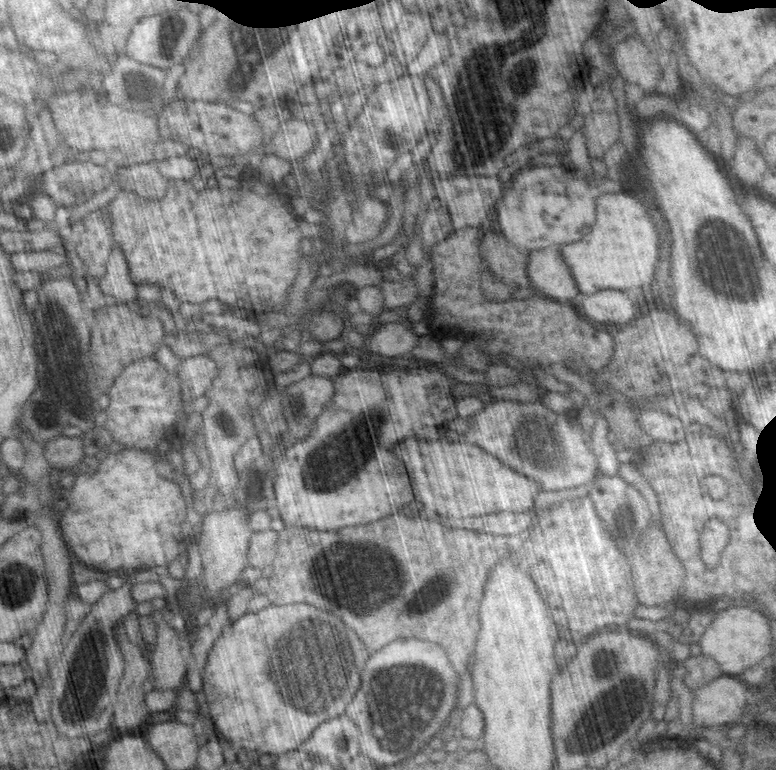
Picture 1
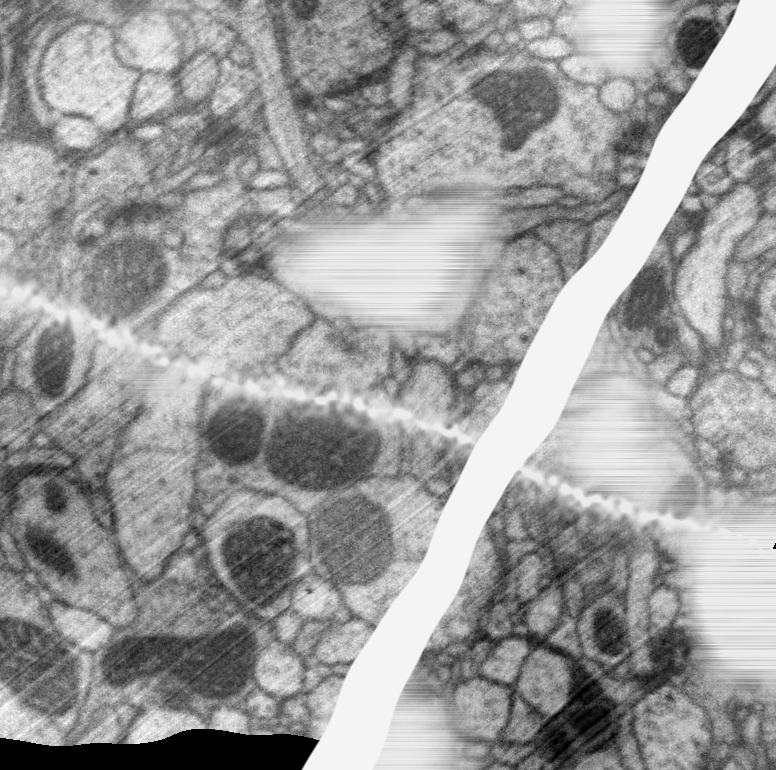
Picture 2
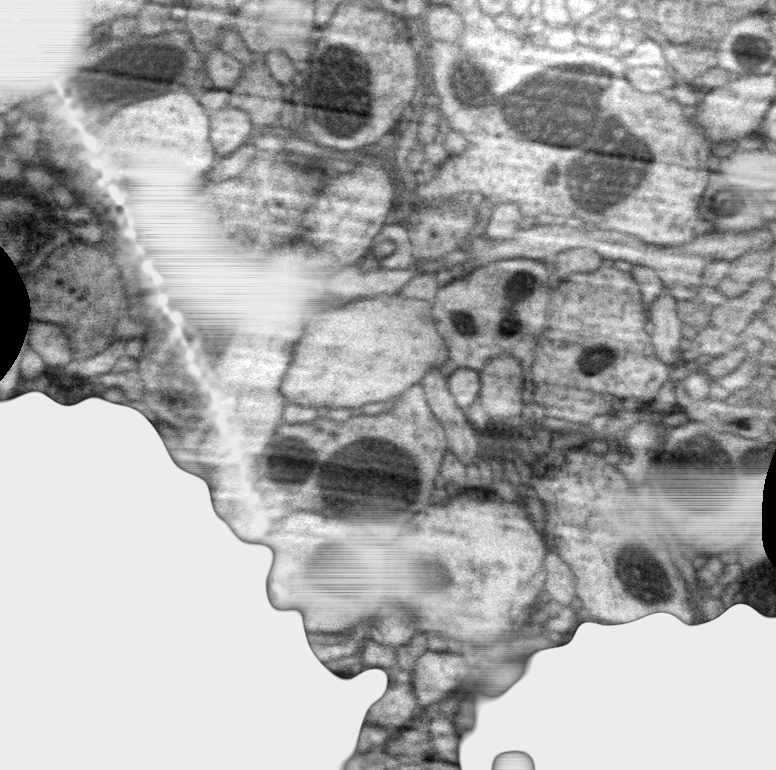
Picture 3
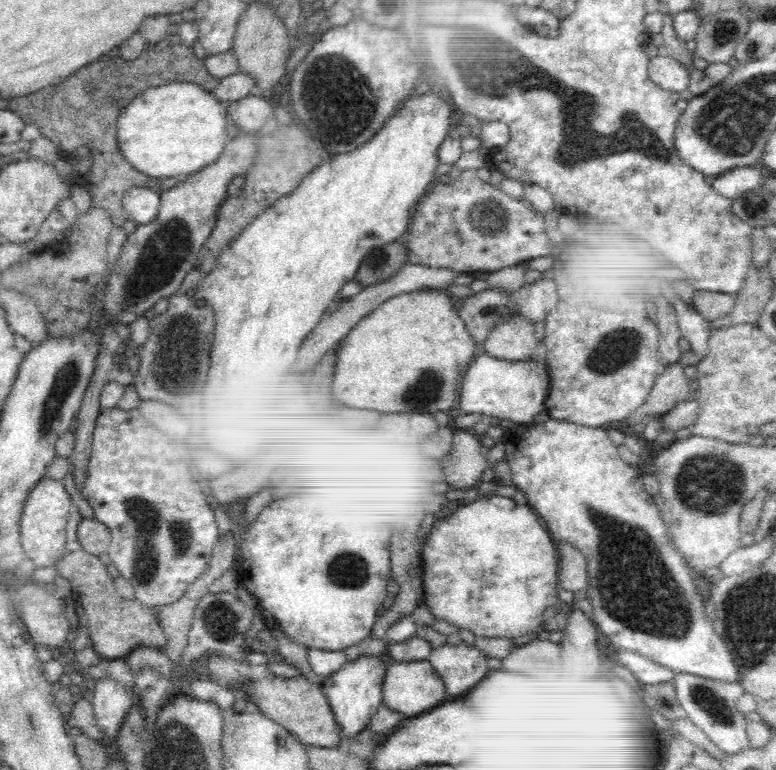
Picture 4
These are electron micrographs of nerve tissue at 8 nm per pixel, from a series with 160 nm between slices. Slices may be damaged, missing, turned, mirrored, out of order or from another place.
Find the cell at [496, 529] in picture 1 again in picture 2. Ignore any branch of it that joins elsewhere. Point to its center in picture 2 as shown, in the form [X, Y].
[130, 276]

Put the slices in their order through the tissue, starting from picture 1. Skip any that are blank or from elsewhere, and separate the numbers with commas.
1, 2, 3, 4

